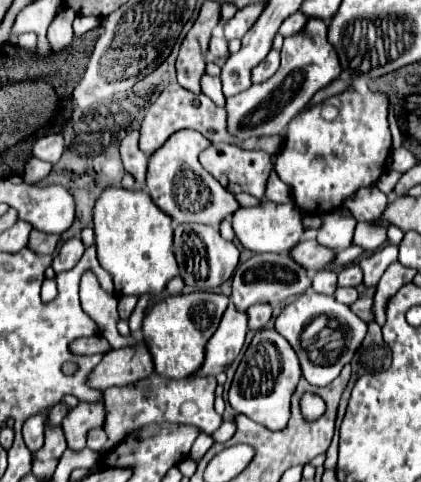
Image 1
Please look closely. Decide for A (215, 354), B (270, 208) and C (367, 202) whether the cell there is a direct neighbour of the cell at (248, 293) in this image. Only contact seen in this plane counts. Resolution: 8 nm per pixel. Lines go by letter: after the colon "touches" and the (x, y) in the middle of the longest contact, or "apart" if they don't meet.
A: touches (236, 307)
B: touches (270, 252)
C: apart

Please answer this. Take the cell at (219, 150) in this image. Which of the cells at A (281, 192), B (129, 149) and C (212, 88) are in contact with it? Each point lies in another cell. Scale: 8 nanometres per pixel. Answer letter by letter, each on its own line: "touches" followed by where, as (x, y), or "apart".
A: touches (266, 184)
B: apart
C: apart

